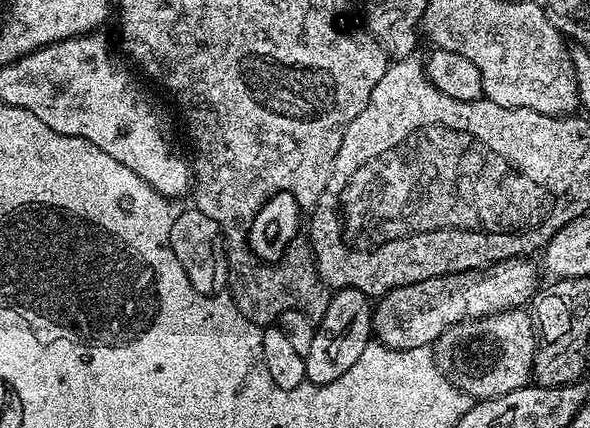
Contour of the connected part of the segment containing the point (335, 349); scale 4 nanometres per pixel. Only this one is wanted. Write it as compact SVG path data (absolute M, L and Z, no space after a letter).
M340 287L332 293L327 312L318 319L310 351L305 354L305 376L310 385L333 383L359 360L373 338L372 307L370 297L359 289Z

